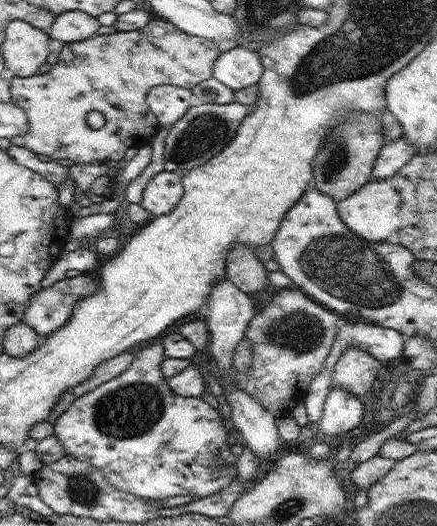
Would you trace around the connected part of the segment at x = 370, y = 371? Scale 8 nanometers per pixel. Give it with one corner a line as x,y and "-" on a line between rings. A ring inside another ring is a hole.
351,346
333,367
332,387
363,397
373,387
381,364
373,355

